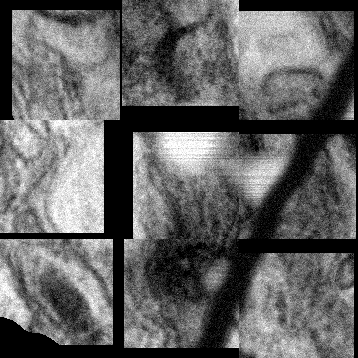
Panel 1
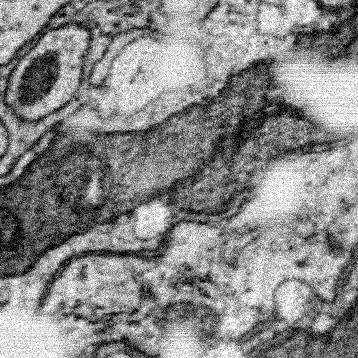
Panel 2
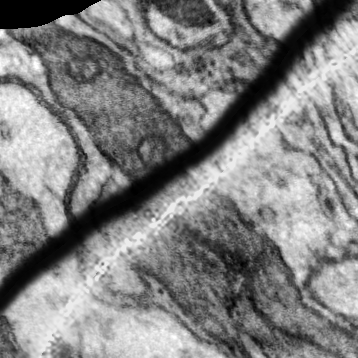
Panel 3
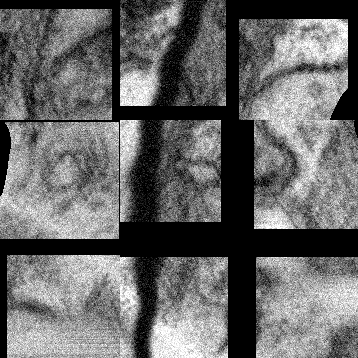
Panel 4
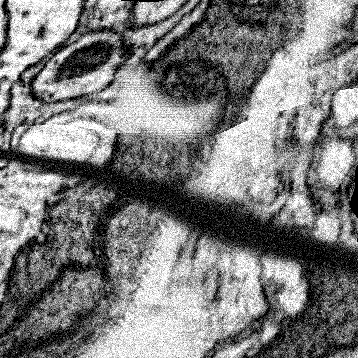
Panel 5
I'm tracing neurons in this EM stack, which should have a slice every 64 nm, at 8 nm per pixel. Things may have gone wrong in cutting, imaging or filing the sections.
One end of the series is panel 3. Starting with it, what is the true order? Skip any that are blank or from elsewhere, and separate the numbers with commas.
3, 4, 1, 2, 5

